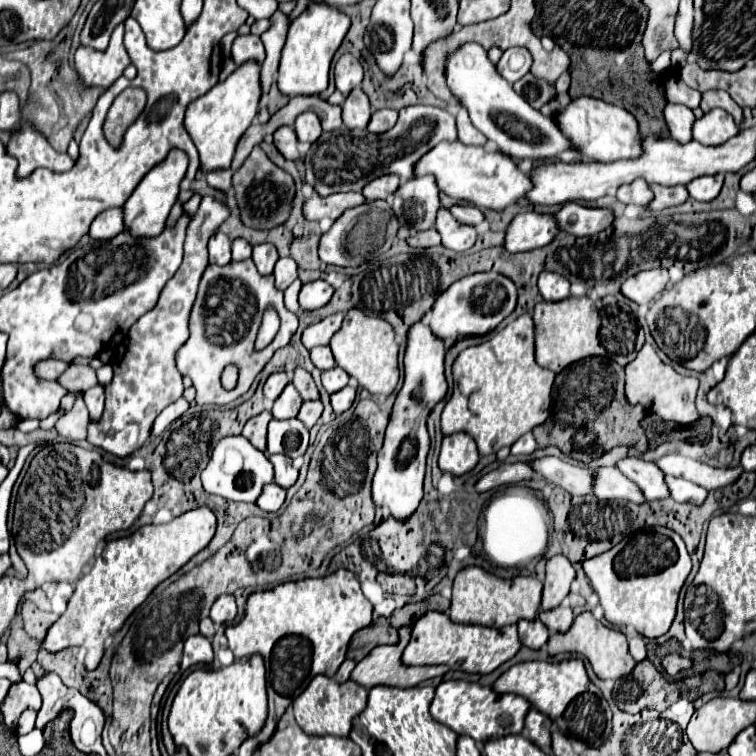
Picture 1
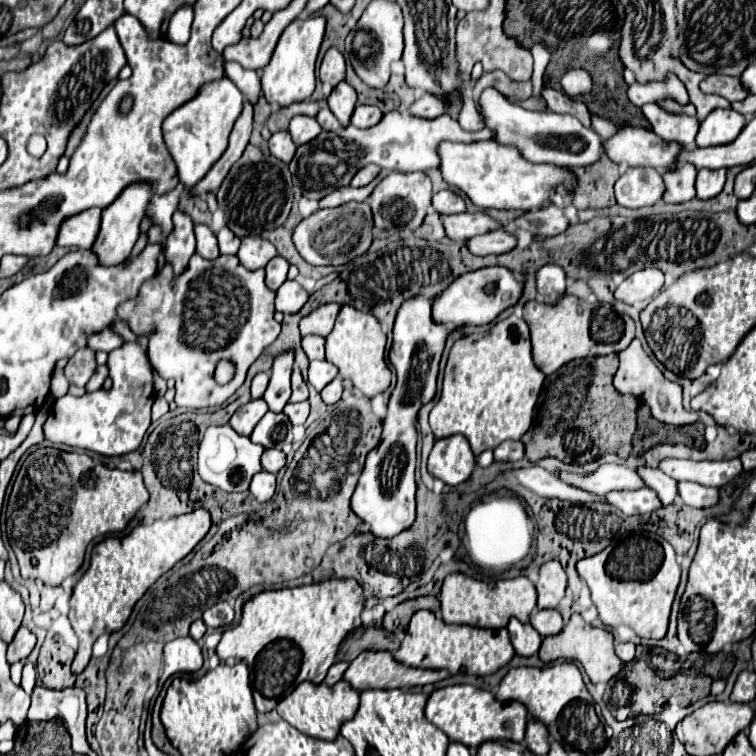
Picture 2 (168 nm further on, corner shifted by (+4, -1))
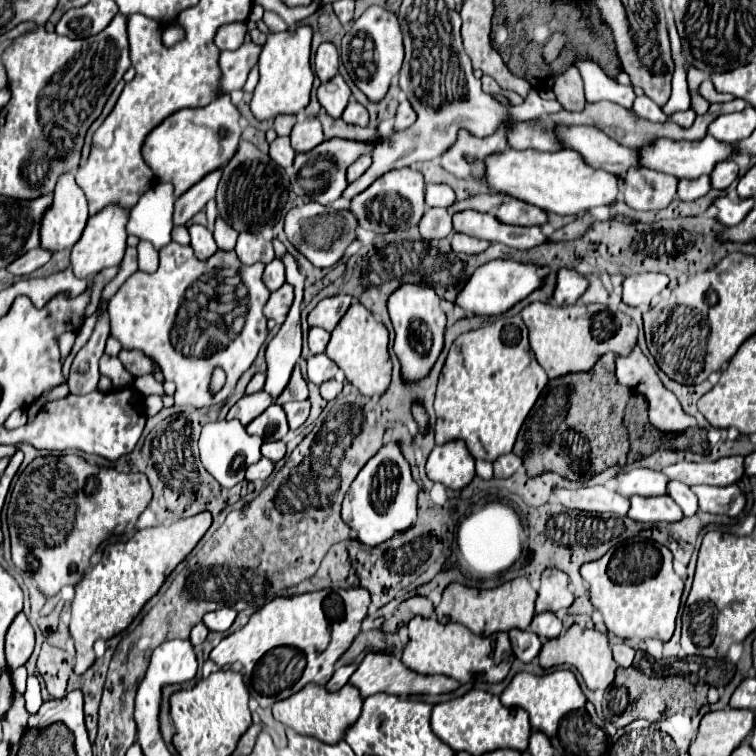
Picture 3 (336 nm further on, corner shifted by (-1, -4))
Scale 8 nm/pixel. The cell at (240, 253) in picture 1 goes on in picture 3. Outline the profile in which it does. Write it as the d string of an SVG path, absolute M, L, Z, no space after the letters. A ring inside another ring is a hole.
M216 218L216 226L214 226L214 240L216 240L216 244L222 250L234 250L236 238L238 238L238 232L234 228L230 228L226 220Z

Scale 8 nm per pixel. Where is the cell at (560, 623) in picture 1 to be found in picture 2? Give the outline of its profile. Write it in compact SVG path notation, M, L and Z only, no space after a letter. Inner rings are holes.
M541 609L541 611L537 611L535 615L531 615L531 623L539 631L541 637L557 635L565 627L563 617L561 617L561 613L557 609Z

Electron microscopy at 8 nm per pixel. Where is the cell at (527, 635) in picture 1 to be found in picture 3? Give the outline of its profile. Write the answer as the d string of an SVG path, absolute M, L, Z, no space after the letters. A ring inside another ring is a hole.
M510 630L508 636L510 636L510 644L512 644L512 650L514 650L518 660L530 662L532 658L538 656L542 642L540 642L538 636L534 636L534 632L530 632L530 630Z

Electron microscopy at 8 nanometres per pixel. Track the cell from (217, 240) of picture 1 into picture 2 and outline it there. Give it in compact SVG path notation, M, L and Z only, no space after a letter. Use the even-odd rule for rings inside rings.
M195 225L195 237L197 237L197 253L205 259L217 259L219 247L215 233L207 225Z

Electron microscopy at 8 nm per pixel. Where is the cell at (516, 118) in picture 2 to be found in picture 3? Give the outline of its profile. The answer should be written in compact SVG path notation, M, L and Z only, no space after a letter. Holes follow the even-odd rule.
M556 126L556 136L566 148L580 152L590 166L610 174L622 176L632 166L640 166L638 150L614 142L594 126Z

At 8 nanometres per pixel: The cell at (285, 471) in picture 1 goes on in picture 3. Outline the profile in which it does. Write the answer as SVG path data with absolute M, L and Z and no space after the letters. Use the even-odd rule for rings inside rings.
M278 440L278 442L264 442L262 444L262 456L270 458L272 462L282 460L284 454L286 454L286 444L282 440Z

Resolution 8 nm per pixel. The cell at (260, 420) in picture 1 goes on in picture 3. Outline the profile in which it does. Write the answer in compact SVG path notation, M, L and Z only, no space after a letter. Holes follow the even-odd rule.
M260 390L258 394L248 394L248 396L242 396L228 412L228 418L238 418L244 426L248 422L252 422L258 414L262 414L262 410L266 410L268 406L272 404L272 398L270 394L266 394L264 390Z

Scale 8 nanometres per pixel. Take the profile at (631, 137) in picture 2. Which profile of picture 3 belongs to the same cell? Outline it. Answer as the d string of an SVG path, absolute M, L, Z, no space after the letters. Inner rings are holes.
M704 136L702 140L696 140L696 142L688 142L688 140L674 142L674 140L668 140L668 138L658 138L656 142L652 142L650 146L642 148L638 152L640 152L640 158L642 158L642 166L664 172L664 174L672 174L676 178L688 178L688 180L698 178L702 174L710 174L718 162L736 156L734 144L718 142L716 138L710 138L710 136Z

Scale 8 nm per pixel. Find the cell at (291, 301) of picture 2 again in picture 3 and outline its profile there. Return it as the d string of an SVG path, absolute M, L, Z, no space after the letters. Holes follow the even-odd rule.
M284 284L282 288L278 288L276 292L270 294L270 298L268 298L266 306L264 306L264 316L268 320L274 320L276 324L282 324L288 310L290 310L290 306L292 306L292 298L294 298L292 286Z

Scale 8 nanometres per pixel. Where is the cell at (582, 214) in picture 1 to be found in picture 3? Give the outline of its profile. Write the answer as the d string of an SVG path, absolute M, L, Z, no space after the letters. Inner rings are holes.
M516 198L500 204L496 210L496 218L504 224L514 224L514 226L534 226L534 224L542 226L542 224L546 224L544 210L540 210L534 204L520 202Z

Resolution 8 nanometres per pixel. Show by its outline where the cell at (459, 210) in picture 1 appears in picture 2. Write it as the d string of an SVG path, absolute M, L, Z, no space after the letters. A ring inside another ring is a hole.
M439 191L433 195L433 209L441 215L449 215L449 213L465 213L465 201L453 193L453 191Z

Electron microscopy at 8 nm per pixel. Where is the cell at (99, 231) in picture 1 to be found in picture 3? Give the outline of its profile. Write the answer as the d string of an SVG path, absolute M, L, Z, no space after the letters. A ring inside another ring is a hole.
M62 174L54 188L50 210L42 216L42 246L58 252L74 246L82 236L88 220L88 204L82 188L74 182L74 174Z

